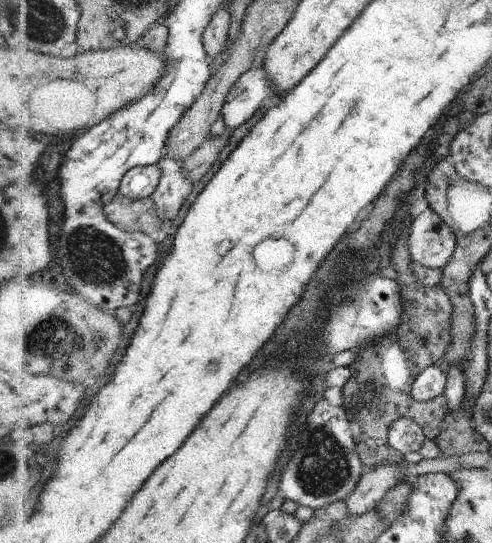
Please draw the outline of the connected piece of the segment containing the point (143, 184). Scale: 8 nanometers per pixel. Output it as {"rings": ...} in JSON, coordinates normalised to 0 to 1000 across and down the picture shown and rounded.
{"rings":[[[327,304],[278,306],[254,324],[252,339],[246,343],[246,357],[274,368],[307,365],[325,344],[329,330]]]}

